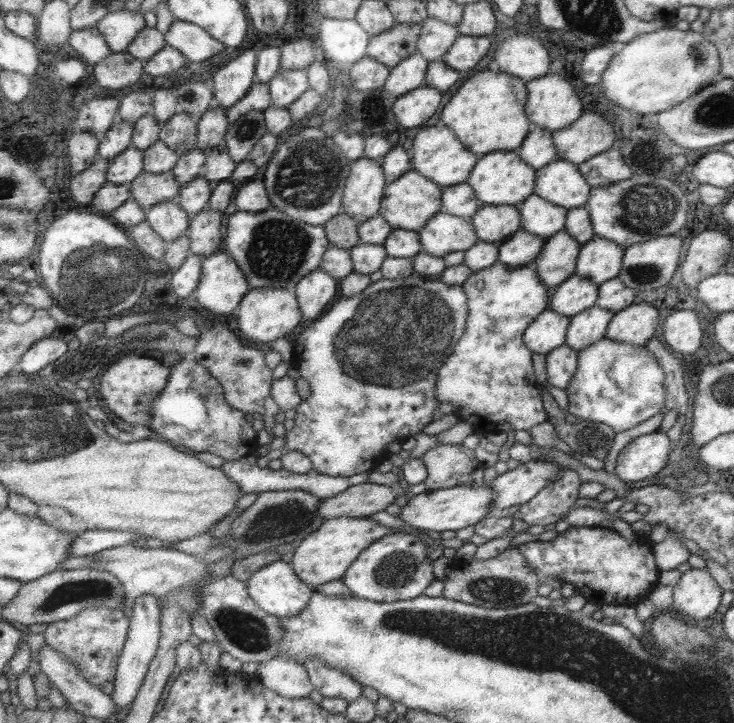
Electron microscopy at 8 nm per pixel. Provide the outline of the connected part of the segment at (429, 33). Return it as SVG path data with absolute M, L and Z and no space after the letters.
M430 16L425 18L421 25L421 33L417 40L417 51L429 62L441 59L460 34L453 24Z

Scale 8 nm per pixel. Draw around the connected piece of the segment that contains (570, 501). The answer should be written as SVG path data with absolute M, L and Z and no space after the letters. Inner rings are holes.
M564 469L559 479L548 484L534 498L521 505L520 520L529 526L546 526L560 521L560 517L571 510L580 497L581 484L580 476L574 470Z

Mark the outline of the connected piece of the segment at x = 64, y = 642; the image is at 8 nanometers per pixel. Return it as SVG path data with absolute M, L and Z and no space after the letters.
M99 606L81 610L68 620L49 623L43 633L46 645L55 648L68 662L78 665L84 680L100 687L109 681L114 684L119 656L123 651L128 631L129 618L122 608Z

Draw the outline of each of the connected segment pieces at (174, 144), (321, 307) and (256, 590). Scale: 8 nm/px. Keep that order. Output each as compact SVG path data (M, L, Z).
M180 111L166 122L159 123L159 139L163 140L179 156L192 150L197 144L197 119L189 112Z
M316 268L298 281L295 293L304 322L308 324L322 316L334 300L338 294L338 280L322 268Z
M282 559L258 569L252 578L246 582L248 594L264 612L280 618L298 616L310 602L314 591L295 573L292 566Z

